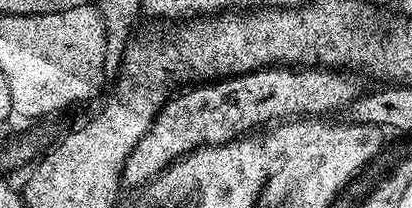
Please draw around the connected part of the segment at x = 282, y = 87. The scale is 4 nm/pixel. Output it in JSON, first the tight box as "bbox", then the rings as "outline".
{"bbox":[121,66,359,187],"outline":[[[270,66],[267,69],[256,69],[248,73],[239,73],[235,77],[221,78],[213,82],[198,83],[187,93],[171,96],[160,112],[154,117],[153,123],[146,133],[136,143],[134,150],[122,165],[121,184],[139,185],[145,187],[154,177],[159,177],[170,166],[170,162],[178,161],[187,153],[192,153],[203,145],[224,145],[229,141],[251,132],[253,129],[288,119],[298,117],[316,117],[326,115],[328,111],[343,110],[359,96],[355,81],[349,74],[325,67],[293,67]]]}

